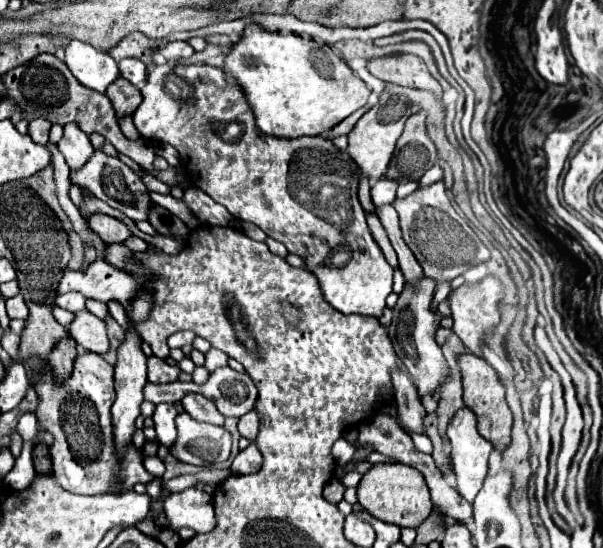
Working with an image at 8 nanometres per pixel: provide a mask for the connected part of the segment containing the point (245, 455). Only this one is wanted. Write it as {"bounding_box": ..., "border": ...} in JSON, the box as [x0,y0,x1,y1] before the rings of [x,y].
{"bounding_box":[232,444,262,474],"border":[[[250,444],[246,450],[242,450],[234,462],[232,462],[232,472],[234,474],[254,474],[262,466],[262,454],[256,444]]]}

